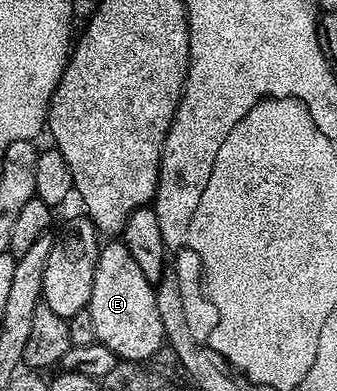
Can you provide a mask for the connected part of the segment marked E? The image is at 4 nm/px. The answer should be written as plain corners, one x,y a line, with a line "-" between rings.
124,242
101,244
87,311
95,326
97,343
107,346
107,350
117,355
118,361
149,362
160,350
161,344
163,348
166,343
154,281
149,280
143,270
139,270
135,258
131,258
131,250
127,250

